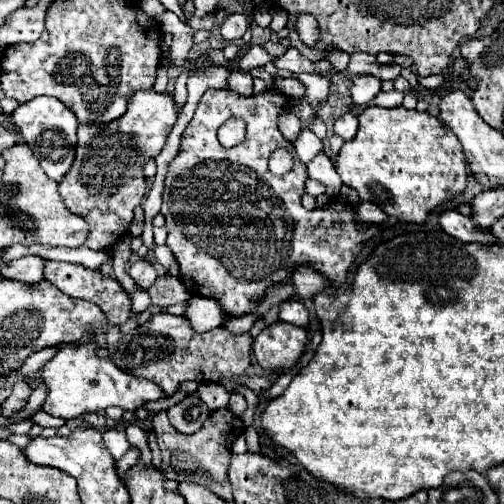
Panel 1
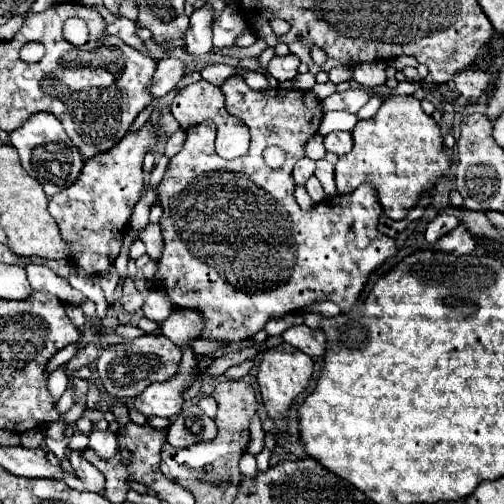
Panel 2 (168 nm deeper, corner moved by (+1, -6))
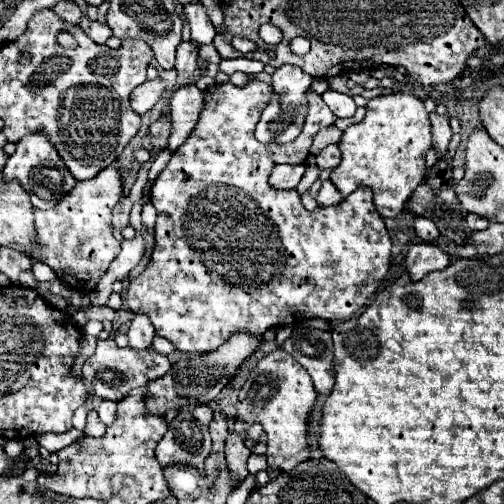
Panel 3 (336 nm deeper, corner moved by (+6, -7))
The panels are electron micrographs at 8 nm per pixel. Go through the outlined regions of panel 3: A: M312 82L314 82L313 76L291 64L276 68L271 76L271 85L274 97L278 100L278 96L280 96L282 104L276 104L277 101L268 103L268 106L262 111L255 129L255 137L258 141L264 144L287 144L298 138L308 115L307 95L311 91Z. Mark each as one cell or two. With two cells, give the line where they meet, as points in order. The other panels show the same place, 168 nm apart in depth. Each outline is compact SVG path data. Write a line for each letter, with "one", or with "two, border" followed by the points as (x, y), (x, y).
A: one

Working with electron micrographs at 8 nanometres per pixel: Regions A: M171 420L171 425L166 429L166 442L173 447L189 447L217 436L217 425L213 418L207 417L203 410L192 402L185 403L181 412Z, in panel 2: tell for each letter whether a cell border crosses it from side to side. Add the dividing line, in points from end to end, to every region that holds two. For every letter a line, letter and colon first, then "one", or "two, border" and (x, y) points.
A: one

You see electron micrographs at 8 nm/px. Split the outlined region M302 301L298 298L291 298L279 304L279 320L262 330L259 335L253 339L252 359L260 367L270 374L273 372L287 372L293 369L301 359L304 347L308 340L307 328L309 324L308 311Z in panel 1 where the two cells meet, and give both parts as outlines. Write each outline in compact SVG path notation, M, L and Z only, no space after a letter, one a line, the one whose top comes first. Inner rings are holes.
M291 298L279 304L279 320L289 325L307 329L309 324L308 311L302 301Z
M278 320L253 339L252 359L270 374L287 372L301 359L308 335L305 328Z

